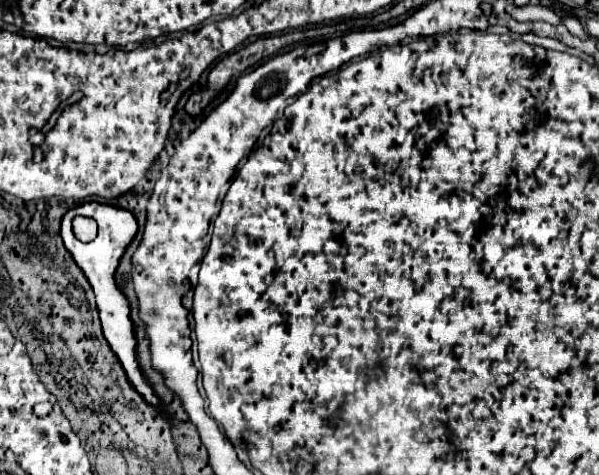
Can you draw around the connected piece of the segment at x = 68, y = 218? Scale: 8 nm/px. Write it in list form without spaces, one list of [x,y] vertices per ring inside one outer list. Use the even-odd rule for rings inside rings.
[[[84,203],[84,205],[78,205],[74,209],[70,209],[64,217],[62,217],[62,239],[64,239],[64,245],[66,249],[72,253],[76,265],[84,271],[84,275],[88,277],[92,289],[94,289],[94,295],[96,295],[96,305],[98,305],[98,311],[100,311],[100,321],[102,321],[102,331],[104,331],[104,337],[108,341],[108,345],[112,347],[114,355],[118,357],[118,361],[122,363],[122,369],[126,373],[126,377],[130,379],[132,387],[142,395],[142,399],[152,405],[164,419],[166,419],[166,411],[162,407],[162,401],[160,397],[154,393],[152,385],[148,383],[146,375],[142,373],[142,367],[140,367],[140,361],[138,361],[138,353],[136,353],[136,333],[134,333],[134,325],[132,325],[132,319],[130,319],[130,303],[126,299],[126,295],[118,289],[116,285],[116,279],[114,279],[114,273],[116,273],[116,267],[126,251],[126,247],[132,243],[134,235],[138,233],[138,223],[136,223],[136,217],[126,211],[126,209],[120,209],[120,207],[112,207],[112,205],[102,205],[102,203]],[[76,215],[82,215],[82,217],[92,217],[96,219],[98,223],[98,237],[90,243],[82,243],[74,237],[74,231],[72,231],[72,221]]]

